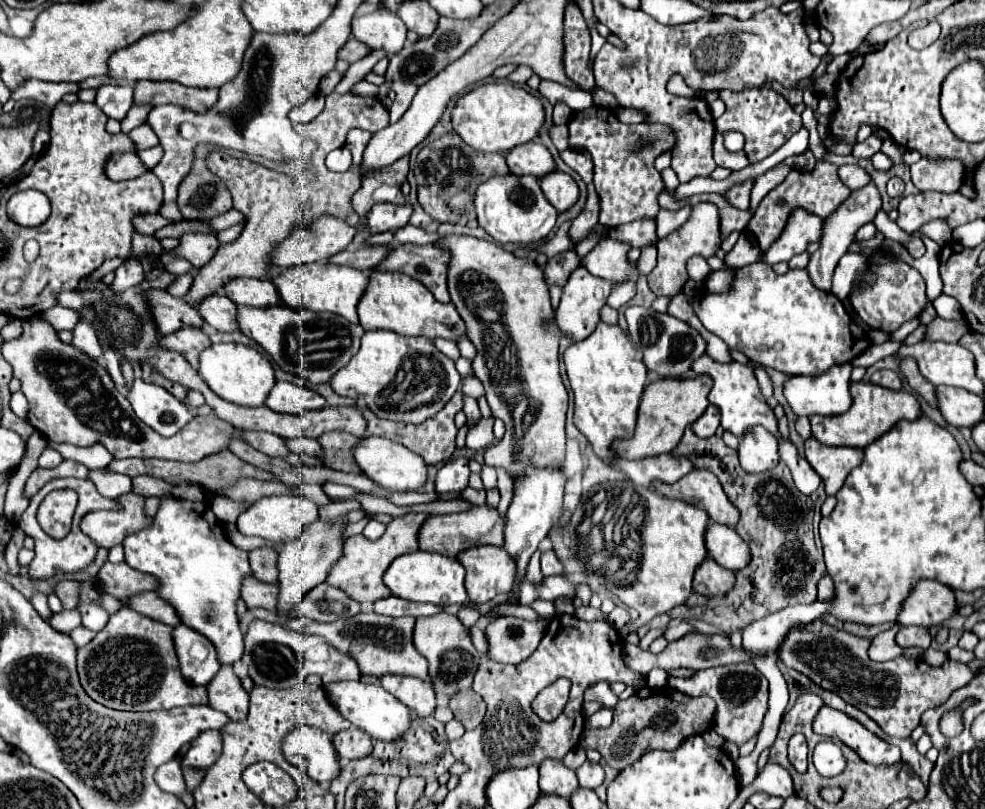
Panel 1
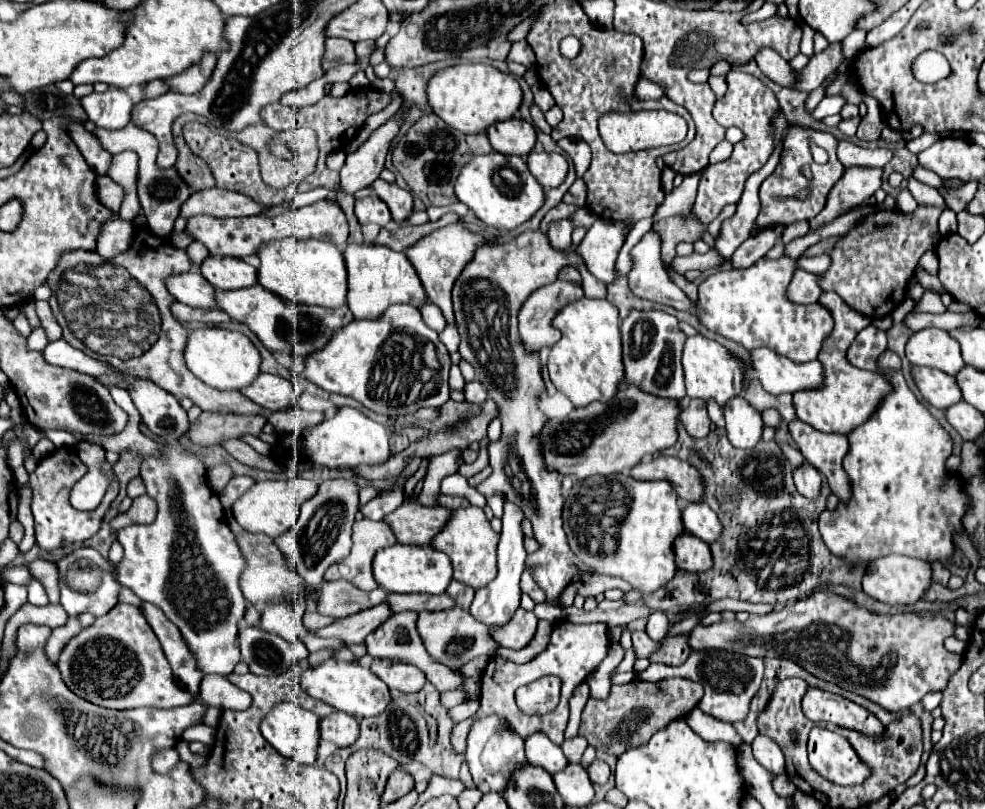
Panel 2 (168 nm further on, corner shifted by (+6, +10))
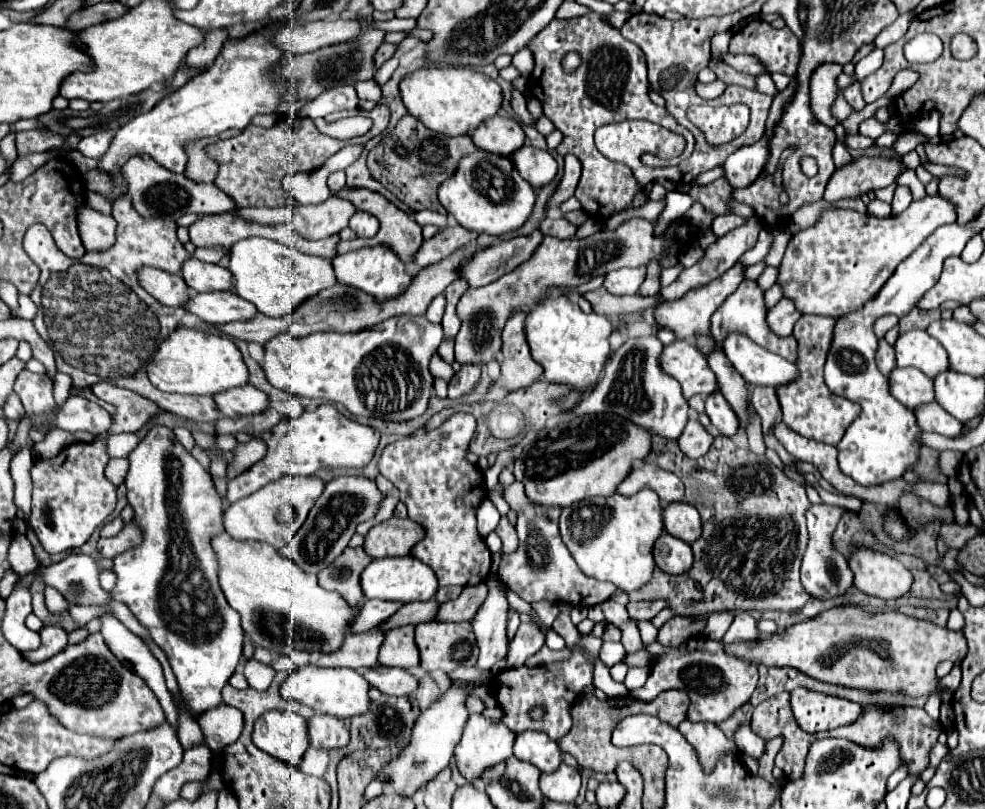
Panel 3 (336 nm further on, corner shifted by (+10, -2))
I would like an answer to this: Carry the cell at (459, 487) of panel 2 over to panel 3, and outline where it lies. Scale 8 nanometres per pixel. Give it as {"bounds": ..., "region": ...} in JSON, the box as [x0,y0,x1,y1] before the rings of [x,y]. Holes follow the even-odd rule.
{"bounds":[479,500,499,536],"region":[[[483,500],[479,504],[479,534],[481,536],[487,536],[491,530],[495,530],[495,526],[499,524],[499,512],[497,508],[493,506],[493,502],[489,500]]]}

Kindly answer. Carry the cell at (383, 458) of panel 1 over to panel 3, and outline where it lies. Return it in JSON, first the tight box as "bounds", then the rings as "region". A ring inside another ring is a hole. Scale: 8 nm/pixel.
{"bounds":[227,404,379,502],"region":[[[321,404],[315,410],[305,410],[297,420],[281,420],[275,430],[261,434],[267,442],[267,454],[247,472],[227,482],[227,500],[237,502],[243,496],[257,492],[283,476],[319,476],[323,470],[361,470],[365,468],[379,446],[379,430],[345,418],[333,404]]]}

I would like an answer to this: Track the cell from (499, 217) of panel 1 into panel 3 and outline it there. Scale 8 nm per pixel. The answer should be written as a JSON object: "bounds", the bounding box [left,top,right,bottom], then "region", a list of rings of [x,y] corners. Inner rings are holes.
{"bounds":[439,150,535,236],"region":[[[477,150],[459,162],[457,174],[453,174],[451,180],[443,182],[439,202],[463,228],[501,236],[519,230],[527,222],[535,206],[535,192],[531,184],[519,176],[511,158]]]}

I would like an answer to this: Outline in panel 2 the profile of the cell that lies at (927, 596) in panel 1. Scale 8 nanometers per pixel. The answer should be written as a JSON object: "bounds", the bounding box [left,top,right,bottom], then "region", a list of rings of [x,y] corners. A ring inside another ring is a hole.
{"bounds":[863,554,931,604],"region":[[[891,554],[891,556],[883,556],[877,558],[875,562],[871,562],[863,574],[863,590],[881,602],[889,602],[889,604],[915,604],[919,598],[923,598],[923,594],[927,592],[931,584],[931,566],[925,560],[919,558],[909,558],[909,556],[899,556],[899,554]]]}

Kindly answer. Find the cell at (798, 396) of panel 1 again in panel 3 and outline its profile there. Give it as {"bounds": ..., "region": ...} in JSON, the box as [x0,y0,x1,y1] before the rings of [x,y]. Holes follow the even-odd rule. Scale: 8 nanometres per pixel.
{"bounds":[723,334,799,388],"region":[[[741,334],[727,338],[727,342],[723,342],[723,350],[735,370],[739,370],[745,382],[751,382],[753,386],[779,388],[799,378],[795,364],[763,350],[761,346],[755,346],[755,342],[743,338]]]}

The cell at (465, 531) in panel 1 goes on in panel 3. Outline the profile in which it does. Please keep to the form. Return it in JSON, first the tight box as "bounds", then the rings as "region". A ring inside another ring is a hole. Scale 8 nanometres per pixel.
{"bounds":[363,516,425,558],"region":[[[393,516],[387,522],[381,522],[379,526],[373,526],[369,530],[363,548],[373,558],[407,556],[411,554],[411,548],[423,538],[425,538],[423,526],[409,518]]]}

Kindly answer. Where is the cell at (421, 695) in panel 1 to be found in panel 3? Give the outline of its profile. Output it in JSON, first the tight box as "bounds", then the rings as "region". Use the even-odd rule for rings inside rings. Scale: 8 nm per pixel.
{"bounds":[365,668,417,696],"region":[[[373,668],[365,674],[365,680],[387,696],[407,696],[417,688],[417,678],[403,668]]]}

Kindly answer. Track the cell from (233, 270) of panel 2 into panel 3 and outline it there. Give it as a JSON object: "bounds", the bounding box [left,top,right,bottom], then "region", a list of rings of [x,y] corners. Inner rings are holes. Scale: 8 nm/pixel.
{"bounds":[183,258,233,292],"region":[[[195,258],[183,266],[183,280],[195,292],[231,292],[233,274],[219,264],[205,264]]]}

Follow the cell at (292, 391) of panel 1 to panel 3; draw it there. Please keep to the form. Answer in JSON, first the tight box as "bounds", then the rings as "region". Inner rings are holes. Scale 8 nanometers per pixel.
{"bounds":[215,384,271,418],"region":[[[251,384],[235,390],[225,390],[223,394],[215,396],[215,402],[223,412],[223,416],[229,416],[229,418],[261,414],[271,406],[269,396]]]}

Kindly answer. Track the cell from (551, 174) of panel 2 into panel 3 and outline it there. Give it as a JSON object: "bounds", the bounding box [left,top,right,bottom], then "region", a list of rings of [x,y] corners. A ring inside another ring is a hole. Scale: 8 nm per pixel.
{"bounds":[513,146,559,190],"region":[[[523,146],[521,150],[517,150],[513,154],[513,162],[515,162],[515,168],[519,170],[519,174],[535,190],[549,184],[557,176],[557,170],[559,170],[557,162],[553,160],[553,156],[549,152],[533,148],[533,146]]]}

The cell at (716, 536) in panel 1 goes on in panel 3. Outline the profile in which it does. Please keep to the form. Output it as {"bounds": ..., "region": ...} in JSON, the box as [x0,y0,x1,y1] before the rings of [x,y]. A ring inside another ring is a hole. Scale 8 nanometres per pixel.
{"bounds":[663,502,703,544],"region":[[[685,502],[665,504],[663,522],[665,522],[665,532],[687,544],[693,544],[703,534],[699,512],[695,510],[695,506]]]}

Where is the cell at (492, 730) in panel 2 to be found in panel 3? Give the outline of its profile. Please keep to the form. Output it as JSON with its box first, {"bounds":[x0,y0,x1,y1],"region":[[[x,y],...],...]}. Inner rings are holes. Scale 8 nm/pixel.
{"bounds":[455,714,515,780],"region":[[[471,714],[463,732],[461,742],[455,746],[455,762],[459,772],[469,780],[479,780],[485,770],[493,768],[499,762],[505,762],[513,756],[513,744],[515,744],[515,732],[511,732],[503,722],[493,722],[483,718],[481,714]]]}

